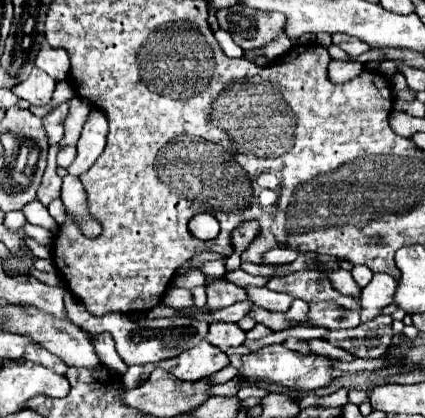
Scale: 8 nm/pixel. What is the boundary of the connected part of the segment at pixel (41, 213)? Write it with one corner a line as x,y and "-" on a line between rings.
38,200
32,201
30,205
24,205
22,213
26,215
28,223
32,223
32,225
40,225
40,227
48,229
50,233
56,233
58,223
56,223
56,221
50,217
48,209
44,207

